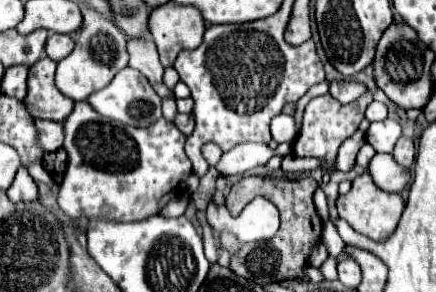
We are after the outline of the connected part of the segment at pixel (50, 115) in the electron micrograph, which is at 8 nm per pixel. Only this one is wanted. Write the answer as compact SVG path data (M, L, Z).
M42 57L30 67L28 95L24 101L34 119L64 121L74 109L74 101L58 91L54 83L54 71L56 61L50 57Z

